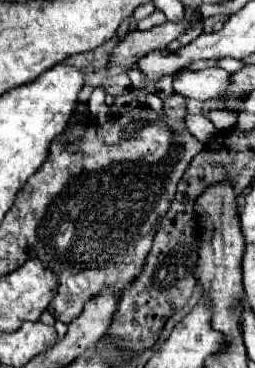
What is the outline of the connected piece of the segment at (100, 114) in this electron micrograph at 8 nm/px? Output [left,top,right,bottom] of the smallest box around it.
[87,87,109,121]

